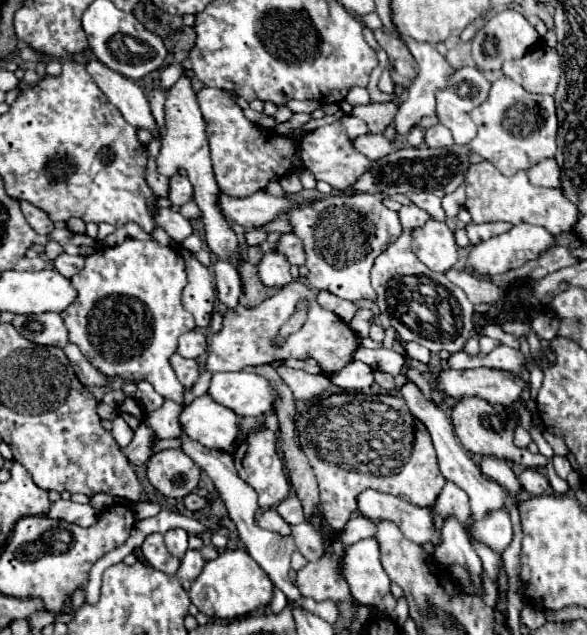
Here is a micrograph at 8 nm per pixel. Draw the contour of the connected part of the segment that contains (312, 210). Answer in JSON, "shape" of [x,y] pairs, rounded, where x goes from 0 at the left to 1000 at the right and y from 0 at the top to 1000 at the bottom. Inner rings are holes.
{"shape":[[[569,304],[562,310],[542,313],[532,326],[504,326],[487,339],[487,345],[497,351],[501,367],[518,380],[521,420],[528,424],[525,443],[532,455],[562,458],[593,474],[641,471],[641,461],[630,449],[630,424],[637,417],[637,408],[681,367],[678,342],[671,332],[658,326],[647,329],[647,313],[630,304],[606,304],[596,310]],[[668,345],[675,345],[675,354],[664,351]]]}

